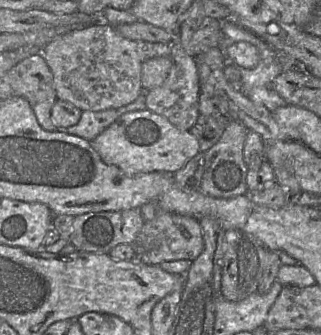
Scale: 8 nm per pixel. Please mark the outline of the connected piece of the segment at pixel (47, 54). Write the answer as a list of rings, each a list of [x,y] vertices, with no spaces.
[[[97,22],[54,39],[43,48],[43,57],[53,74],[57,99],[69,102],[82,111],[103,111],[134,102],[144,92],[142,64],[148,59],[169,56],[170,46],[171,44],[130,40],[110,24]]]

